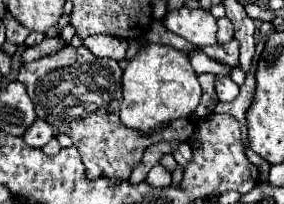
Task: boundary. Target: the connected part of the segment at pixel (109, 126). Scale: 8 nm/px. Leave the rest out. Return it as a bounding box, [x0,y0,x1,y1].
[18,45,162,179]

